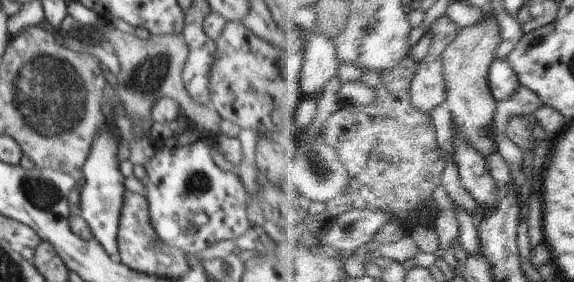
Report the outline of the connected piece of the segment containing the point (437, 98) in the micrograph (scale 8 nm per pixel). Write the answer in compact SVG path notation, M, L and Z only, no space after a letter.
M444 58L424 61L415 76L412 92L414 106L423 112L433 112L447 103L447 82L445 82Z

